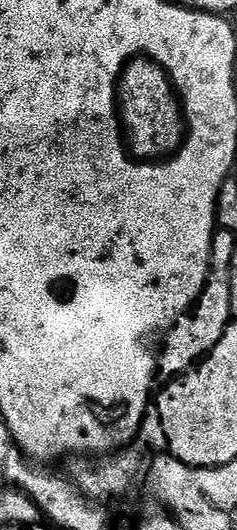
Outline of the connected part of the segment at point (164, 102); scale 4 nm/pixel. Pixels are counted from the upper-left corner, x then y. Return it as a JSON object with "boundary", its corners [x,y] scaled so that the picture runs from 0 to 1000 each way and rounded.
{"boundary":[[[616,106],[561,111],[523,128],[489,162],[494,209],[506,219],[506,234],[523,249],[523,260],[549,291],[595,304],[671,304],[709,298],[751,285],[781,260],[781,234],[772,230],[768,200],[734,164],[684,126],[658,123]]]}

